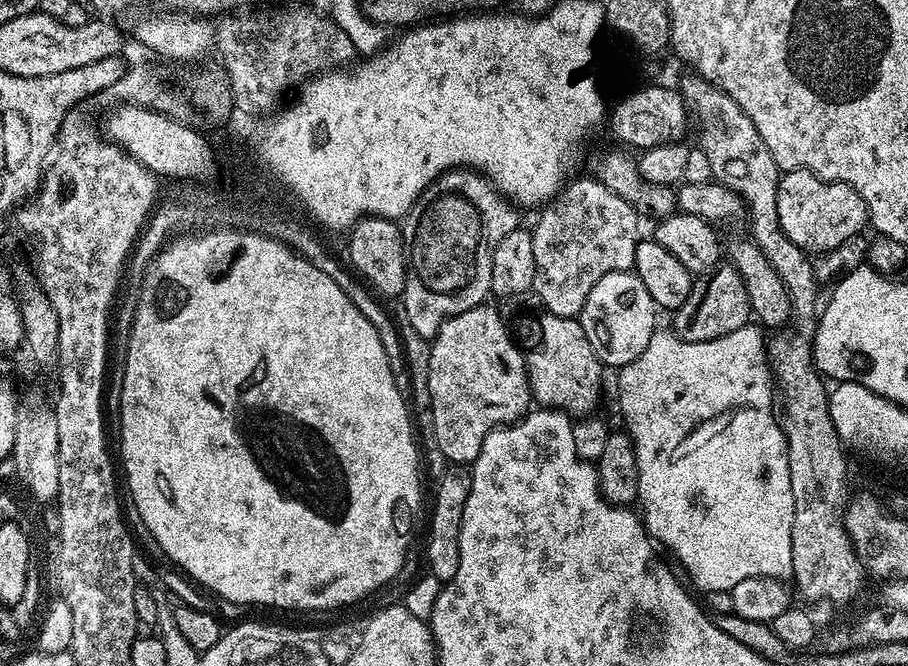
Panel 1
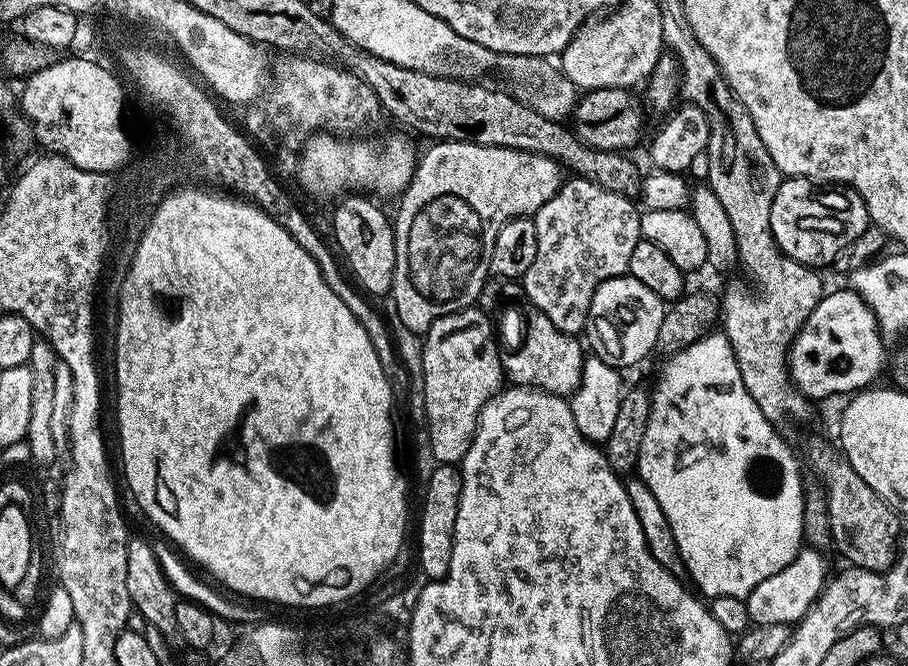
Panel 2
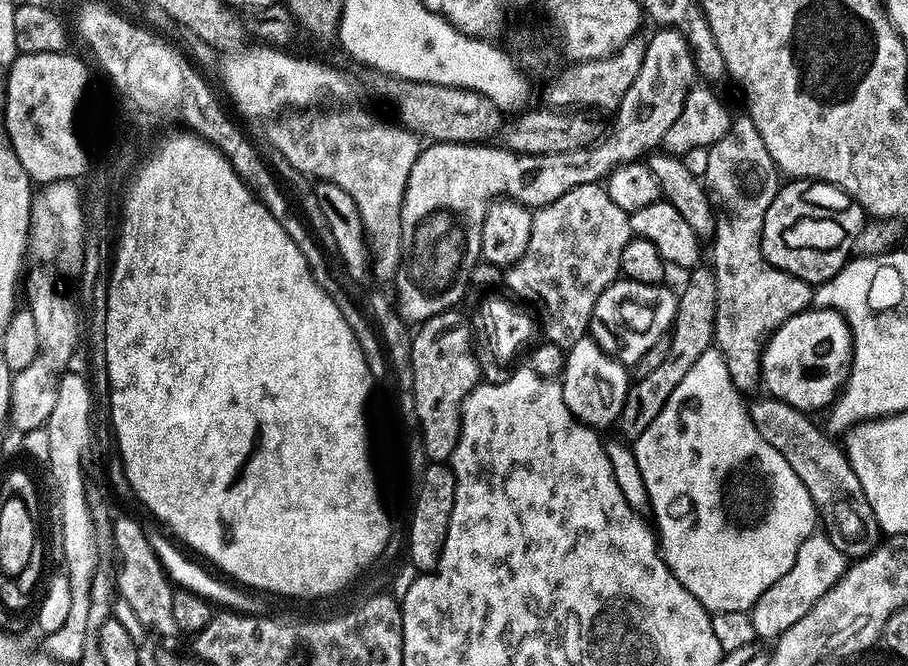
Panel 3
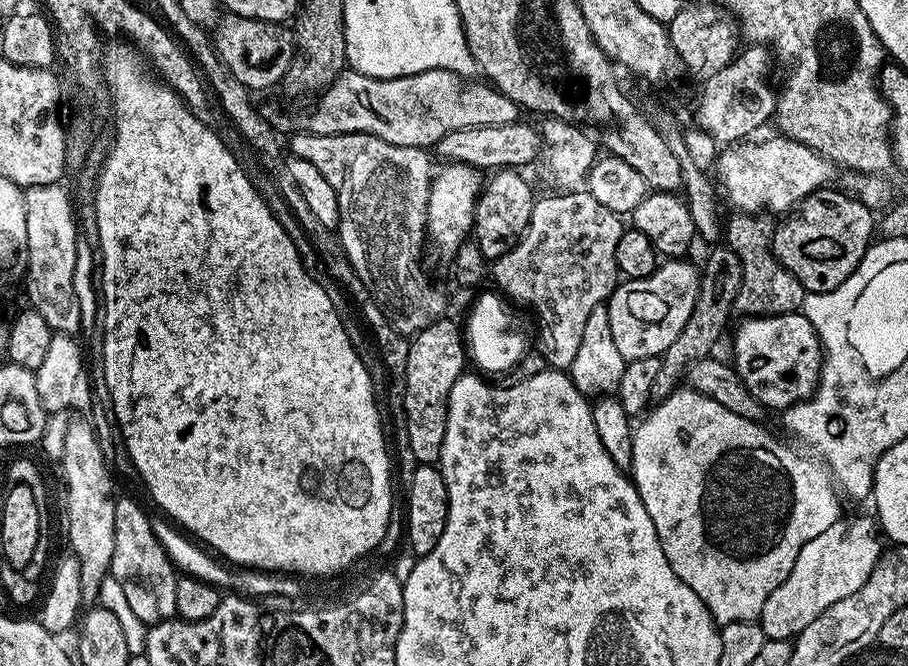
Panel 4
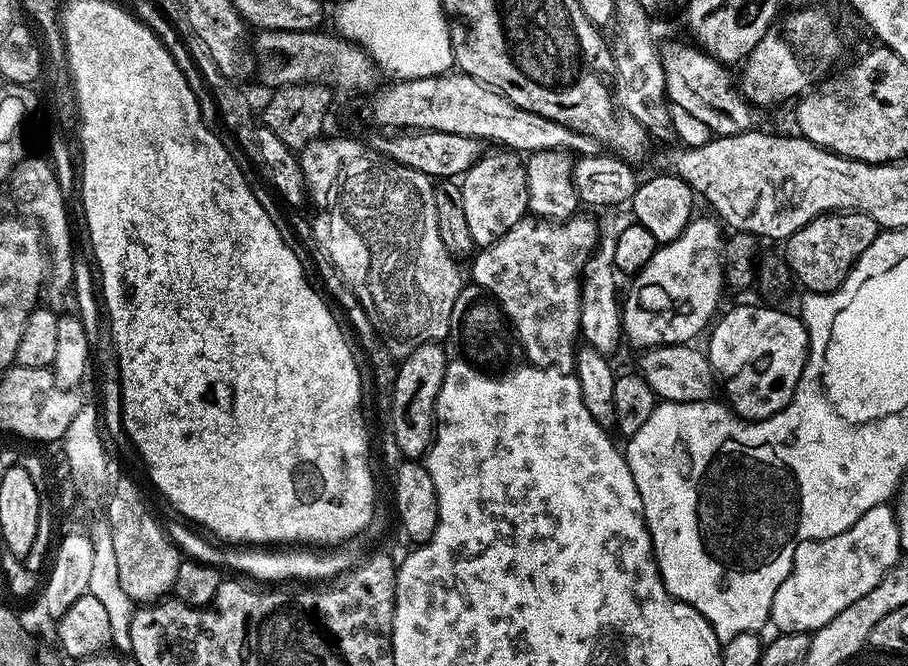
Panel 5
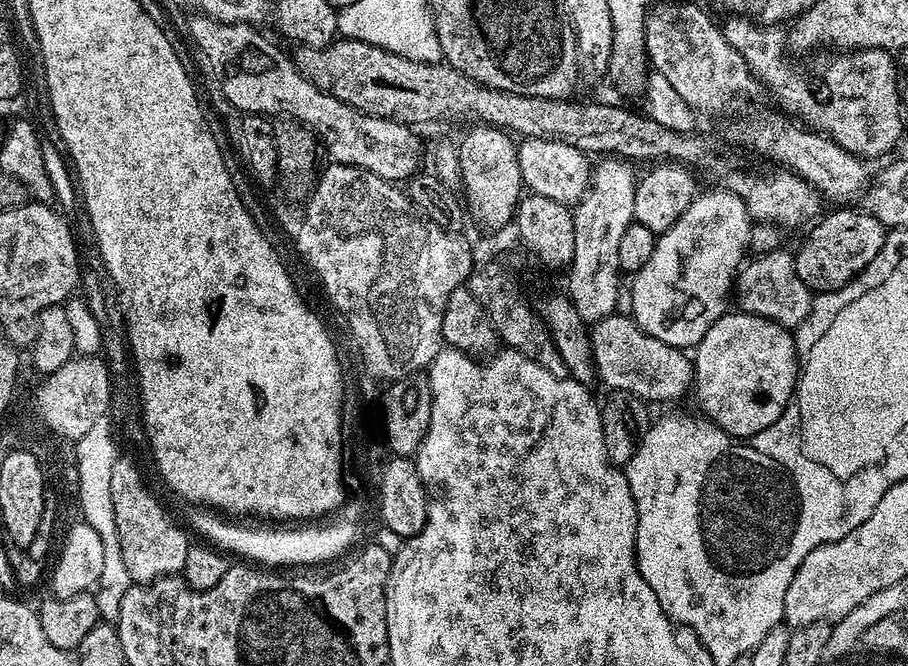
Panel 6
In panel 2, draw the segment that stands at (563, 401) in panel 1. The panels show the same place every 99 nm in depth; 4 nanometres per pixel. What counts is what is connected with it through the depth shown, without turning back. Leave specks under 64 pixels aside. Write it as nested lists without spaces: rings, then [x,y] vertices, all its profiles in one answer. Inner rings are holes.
[[[529,311],[524,326],[524,341],[503,357],[507,383],[521,388],[534,388],[538,392],[549,392],[555,396],[571,397],[580,388],[582,366],[586,359],[585,345],[580,345],[576,340],[579,339],[573,333],[563,332],[554,326],[546,314]]]

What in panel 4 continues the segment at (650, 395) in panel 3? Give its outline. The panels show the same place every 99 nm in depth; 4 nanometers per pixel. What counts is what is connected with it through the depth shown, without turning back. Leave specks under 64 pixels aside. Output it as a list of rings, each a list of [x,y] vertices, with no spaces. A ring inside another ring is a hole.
[[[716,246],[711,249],[708,261],[702,264],[700,289],[694,302],[694,310],[690,314],[690,322],[682,326],[682,334],[674,338],[674,342],[665,350],[658,370],[658,378],[654,378],[653,397],[663,398],[681,387],[687,377],[688,367],[699,360],[707,360],[713,355],[716,343],[728,324],[728,319],[734,316],[736,295],[742,286],[742,262],[738,254],[727,246]]]

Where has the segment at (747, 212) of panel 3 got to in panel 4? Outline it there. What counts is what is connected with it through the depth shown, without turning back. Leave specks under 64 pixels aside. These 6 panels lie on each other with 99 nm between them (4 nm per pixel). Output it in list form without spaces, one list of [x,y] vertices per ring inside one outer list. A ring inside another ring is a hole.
[[[736,214],[733,217],[726,224],[726,244],[734,250],[734,254],[738,254],[742,262],[742,286],[736,295],[735,311],[744,318],[800,312],[806,293],[802,282],[798,282],[790,270],[783,268],[772,252],[773,221],[768,221],[771,219],[764,214]]]

